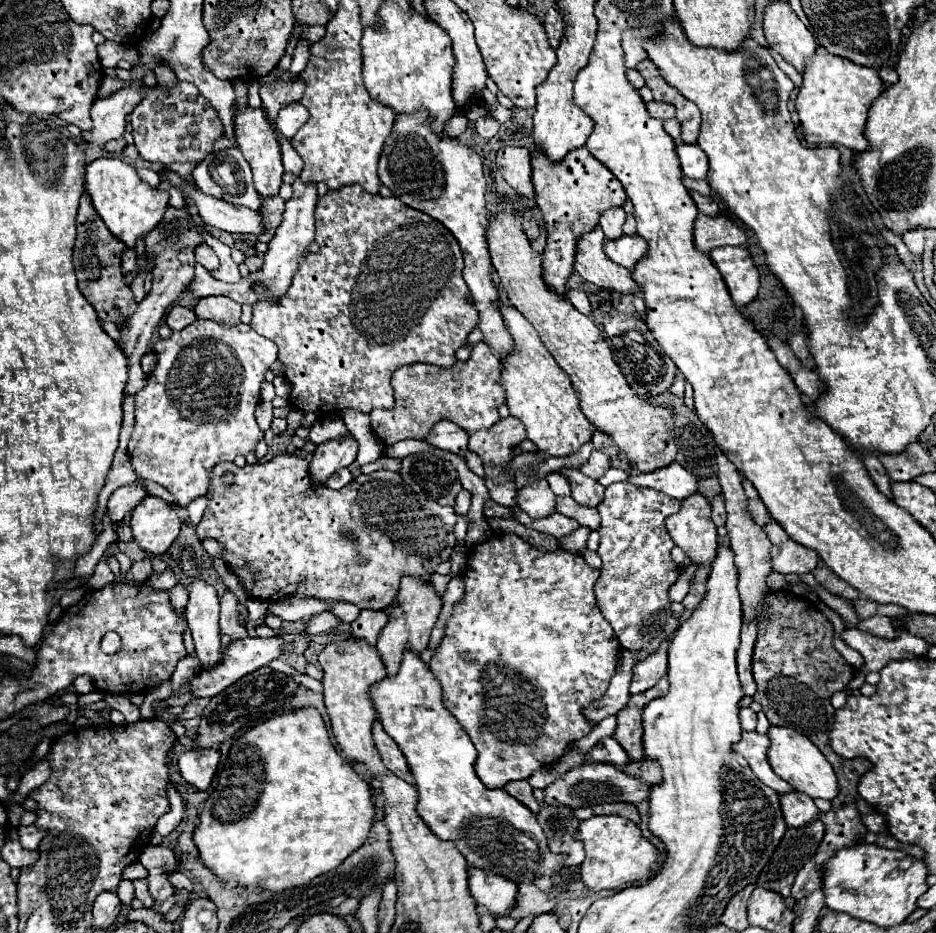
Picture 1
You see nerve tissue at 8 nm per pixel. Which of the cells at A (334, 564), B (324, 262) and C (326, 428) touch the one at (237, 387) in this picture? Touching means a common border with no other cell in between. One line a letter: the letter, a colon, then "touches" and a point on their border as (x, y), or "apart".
A: touches (212, 470)
B: touches (266, 338)
C: apart

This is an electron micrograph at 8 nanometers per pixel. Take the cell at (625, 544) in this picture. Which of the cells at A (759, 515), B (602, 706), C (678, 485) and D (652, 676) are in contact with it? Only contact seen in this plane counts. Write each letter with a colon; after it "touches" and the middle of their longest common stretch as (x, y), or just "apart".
A: apart
B: touches (627, 650)
C: touches (654, 489)
D: touches (658, 648)

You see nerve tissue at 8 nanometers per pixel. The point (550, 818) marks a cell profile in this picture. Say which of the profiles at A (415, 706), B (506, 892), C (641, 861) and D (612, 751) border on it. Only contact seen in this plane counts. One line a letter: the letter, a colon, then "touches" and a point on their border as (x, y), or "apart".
A: touches (546, 841)
B: apart
C: touches (581, 842)
D: apart

